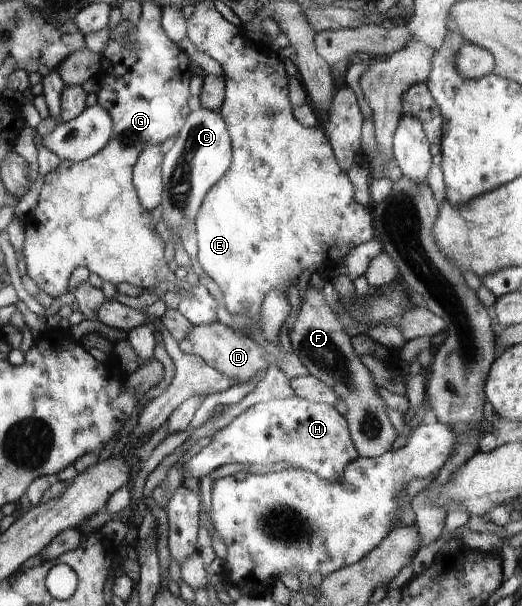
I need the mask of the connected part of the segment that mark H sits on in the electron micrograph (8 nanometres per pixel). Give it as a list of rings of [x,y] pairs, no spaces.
[[[298,396],[288,399],[273,399],[268,403],[257,403],[241,413],[224,429],[216,431],[209,445],[202,448],[194,455],[190,462],[184,464],[183,477],[186,475],[194,476],[197,479],[209,475],[219,466],[225,464],[248,464],[252,466],[275,464],[278,468],[283,466],[313,472],[329,483],[341,482],[350,463],[358,457],[358,452],[352,443],[348,421],[341,415],[333,405],[320,402],[310,402]]]

